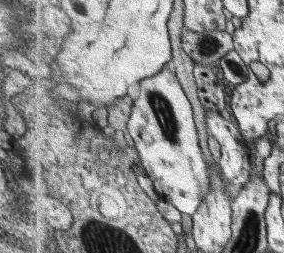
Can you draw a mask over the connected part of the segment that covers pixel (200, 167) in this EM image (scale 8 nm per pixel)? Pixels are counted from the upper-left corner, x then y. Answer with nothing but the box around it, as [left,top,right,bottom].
[127,69,212,218]

